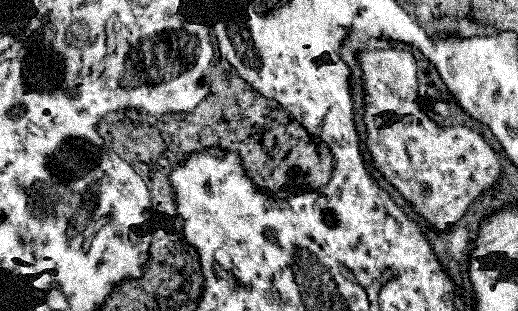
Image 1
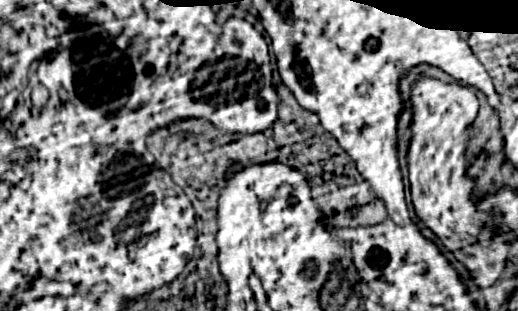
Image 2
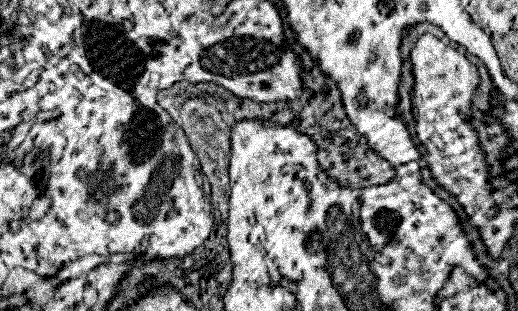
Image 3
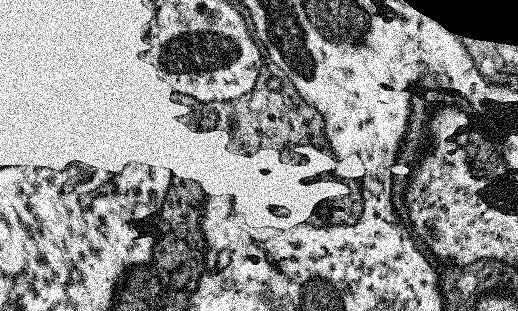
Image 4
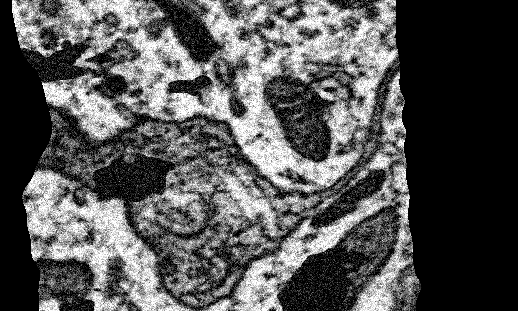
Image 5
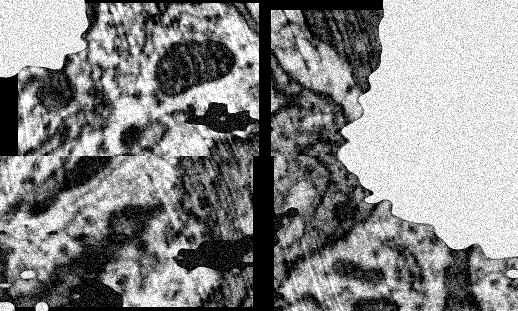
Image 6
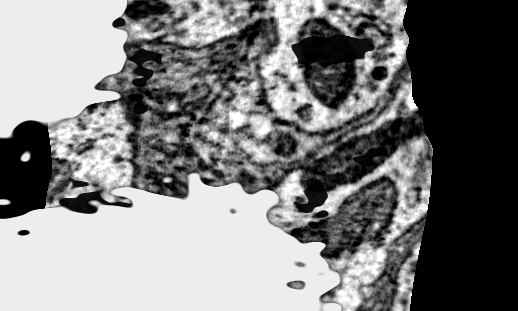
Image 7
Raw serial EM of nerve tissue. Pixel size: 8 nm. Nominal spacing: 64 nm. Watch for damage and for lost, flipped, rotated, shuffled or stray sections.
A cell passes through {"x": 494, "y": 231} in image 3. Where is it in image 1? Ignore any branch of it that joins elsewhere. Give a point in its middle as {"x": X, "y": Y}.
{"x": 438, "y": 169}

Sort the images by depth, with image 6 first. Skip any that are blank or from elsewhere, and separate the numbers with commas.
6, 5, 7, 4, 1, 2, 3

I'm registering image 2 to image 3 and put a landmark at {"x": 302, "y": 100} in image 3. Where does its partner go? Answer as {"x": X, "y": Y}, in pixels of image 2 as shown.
{"x": 287, "y": 125}

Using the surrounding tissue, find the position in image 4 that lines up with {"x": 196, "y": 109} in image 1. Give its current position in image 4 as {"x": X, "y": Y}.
{"x": 242, "y": 98}

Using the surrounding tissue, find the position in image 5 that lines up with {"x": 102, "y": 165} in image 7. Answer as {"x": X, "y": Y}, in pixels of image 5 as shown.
{"x": 124, "y": 252}

